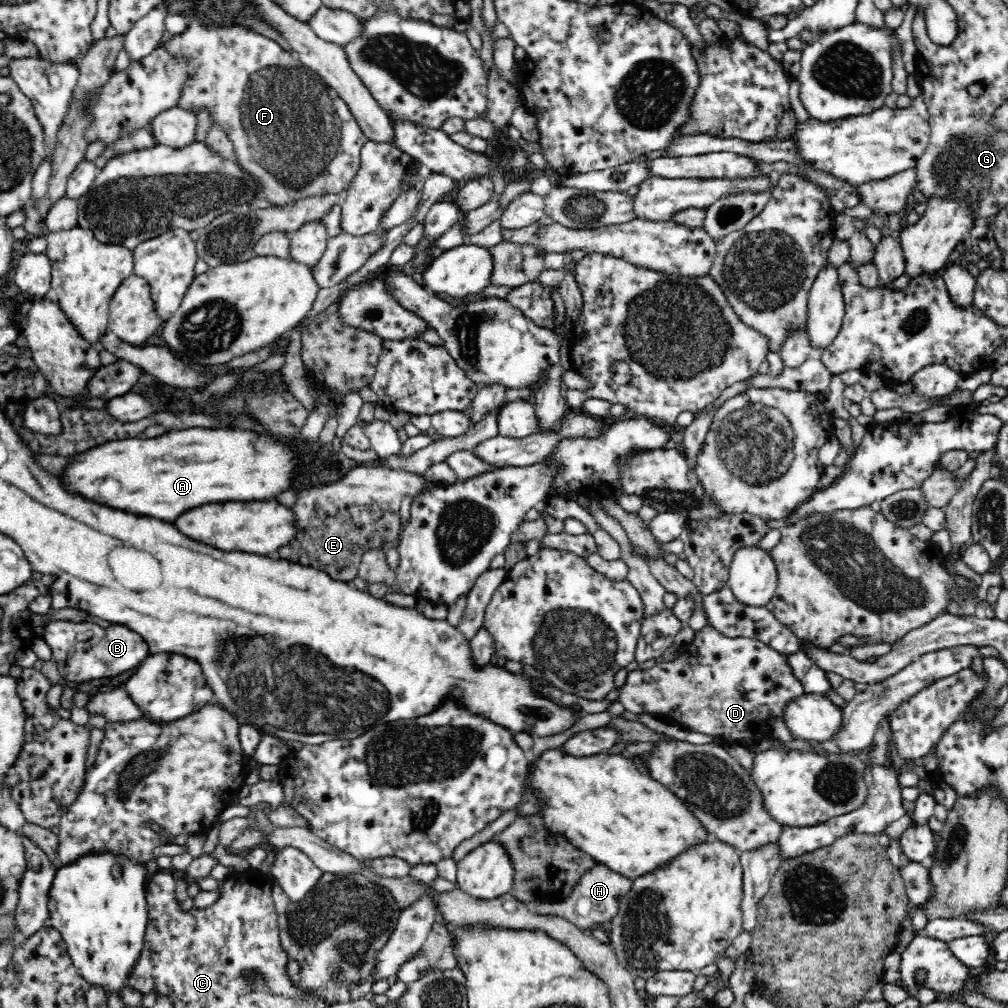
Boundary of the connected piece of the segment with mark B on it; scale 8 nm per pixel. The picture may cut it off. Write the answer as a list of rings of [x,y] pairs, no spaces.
[[[52,620],[45,625],[44,632],[40,635],[50,646],[51,660],[56,662],[64,681],[84,682],[116,676],[130,668],[139,667],[150,655],[148,643],[142,635],[116,623],[103,628],[91,621]]]

